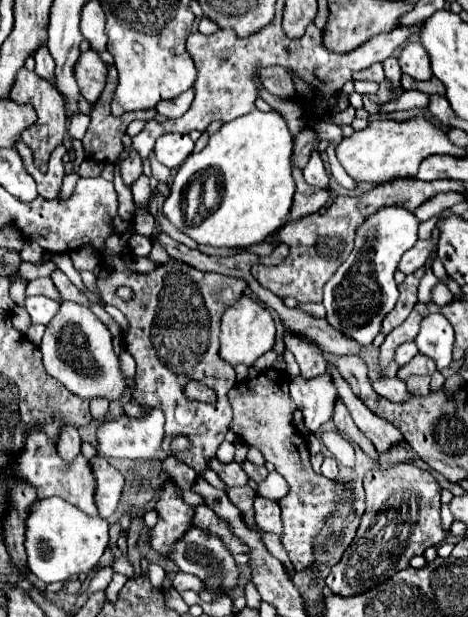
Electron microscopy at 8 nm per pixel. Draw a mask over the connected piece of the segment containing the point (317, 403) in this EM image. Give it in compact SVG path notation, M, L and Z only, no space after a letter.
M327 373L313 379L297 377L291 379L291 399L301 409L305 427L311 433L317 433L317 429L333 415L337 391Z

